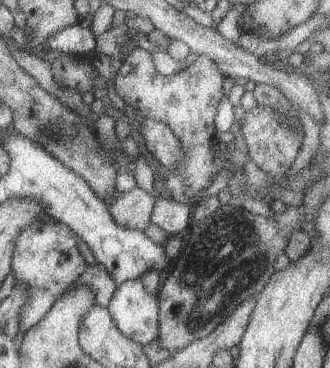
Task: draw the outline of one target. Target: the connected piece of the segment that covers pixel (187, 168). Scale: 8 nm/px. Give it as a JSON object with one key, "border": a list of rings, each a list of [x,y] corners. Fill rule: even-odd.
{"border":[[[138,47],[133,49],[116,67],[113,87],[128,106],[142,113],[143,118],[163,122],[175,134],[183,146],[186,160],[177,167],[164,168],[165,188],[174,202],[194,206],[199,202],[198,193],[209,187],[215,178],[215,154],[212,150],[216,129],[214,119],[217,106],[225,97],[222,81],[224,76],[217,72],[214,62],[207,59],[192,59],[182,72],[174,76],[157,73],[149,53]]]}

